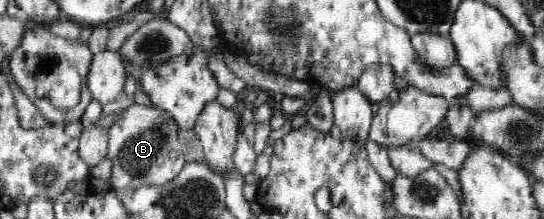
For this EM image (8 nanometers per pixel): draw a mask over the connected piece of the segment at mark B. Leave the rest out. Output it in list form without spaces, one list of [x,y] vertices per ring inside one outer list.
[[[153,102],[149,107],[133,103],[115,115],[117,119],[106,128],[112,187],[121,189],[141,184],[163,184],[180,175],[186,159],[175,115]]]

